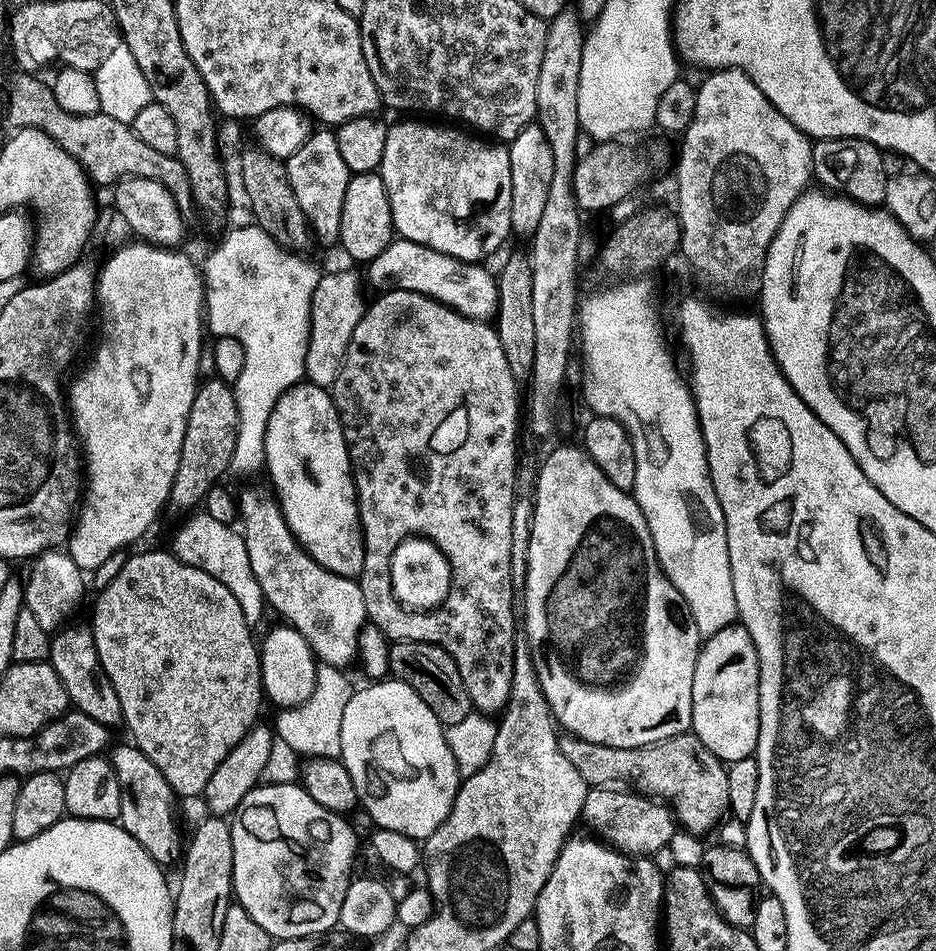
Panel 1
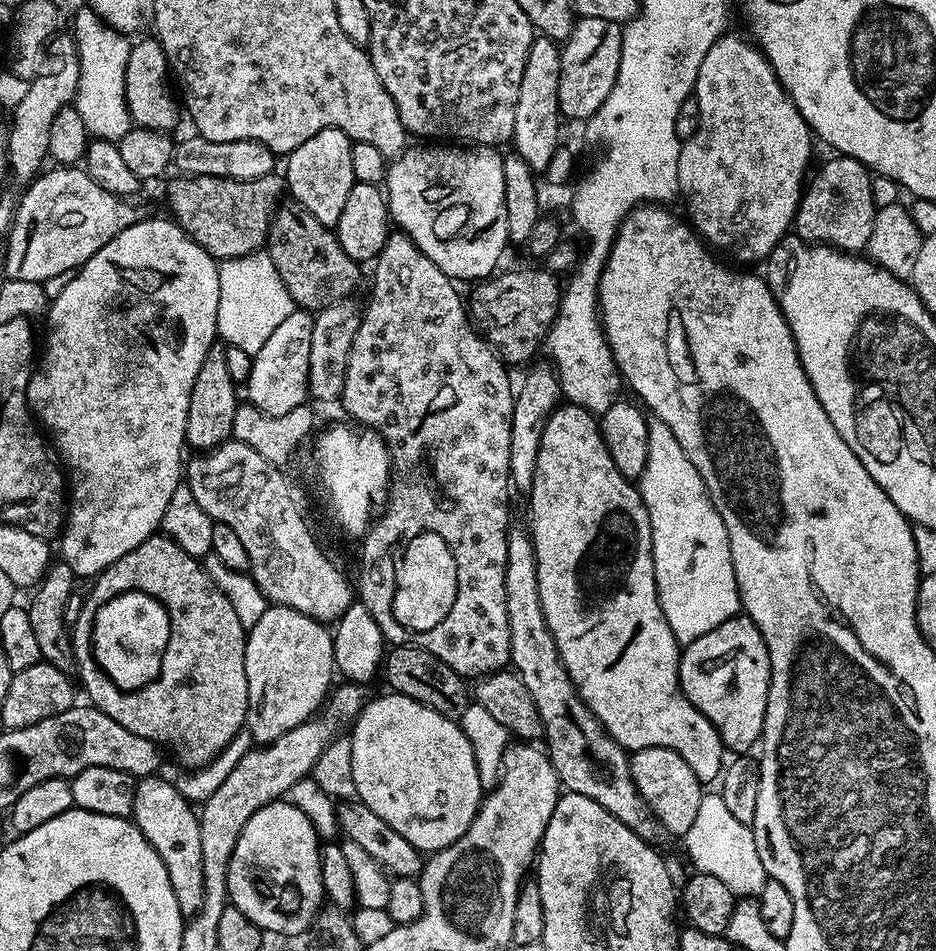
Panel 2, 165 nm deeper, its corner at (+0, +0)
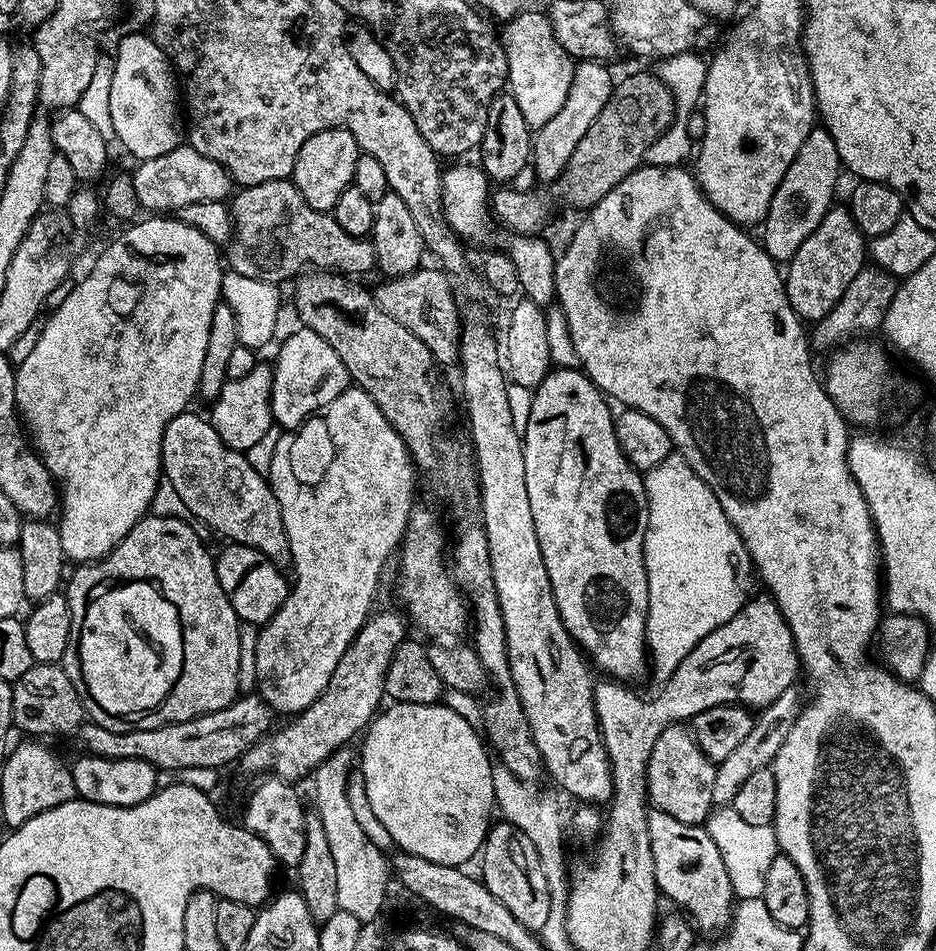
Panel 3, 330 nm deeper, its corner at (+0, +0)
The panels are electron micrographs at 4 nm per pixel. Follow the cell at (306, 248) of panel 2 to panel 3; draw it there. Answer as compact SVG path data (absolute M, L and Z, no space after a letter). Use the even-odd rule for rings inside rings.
M309 270L295 281L296 287L296 312L300 315L299 323L305 328L314 330L318 338L326 338L330 346L342 358L342 366L346 366L349 377L354 381L355 387L361 388L366 394L370 394L372 401L382 410L382 414L390 422L390 426L408 447L408 455L412 457L412 463L424 475L424 480L428 483L430 491L434 492L442 503L448 503L450 515L458 515L453 520L452 528L456 533L450 536L450 575L456 581L456 587L460 589L469 609L470 620L474 625L470 640L476 649L478 658L482 662L484 669L488 671L488 679L491 687L496 687L496 693L489 698L488 704L483 705L484 722L483 731L486 733L487 743L491 751L496 752L499 763L510 770L518 778L529 782L539 781L539 776L544 772L544 763L538 754L538 746L532 737L530 722L524 713L522 702L518 698L518 690L512 681L510 674L510 662L508 661L508 651L506 650L506 630L502 622L502 606L498 606L498 590L494 590L494 574L490 570L490 546L486 542L486 530L484 529L484 519L480 517L479 503L472 502L466 504L466 496L477 493L478 477L476 466L471 449L464 445L450 433L444 432L448 428L448 423L452 420L452 396L448 393L446 385L440 381L438 365L432 359L430 350L402 322L394 322L390 314L386 314L377 306L375 295L368 292L360 284L355 284L355 279L347 275L331 270Z

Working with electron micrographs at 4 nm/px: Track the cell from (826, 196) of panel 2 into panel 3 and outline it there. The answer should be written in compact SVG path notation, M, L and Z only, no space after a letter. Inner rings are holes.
M847 207L829 208L810 238L806 238L806 242L802 242L791 260L787 261L784 289L790 306L801 321L815 322L826 318L826 314L838 306L842 294L846 294L846 286L854 282L856 275L865 266L866 237L854 222L851 211Z

